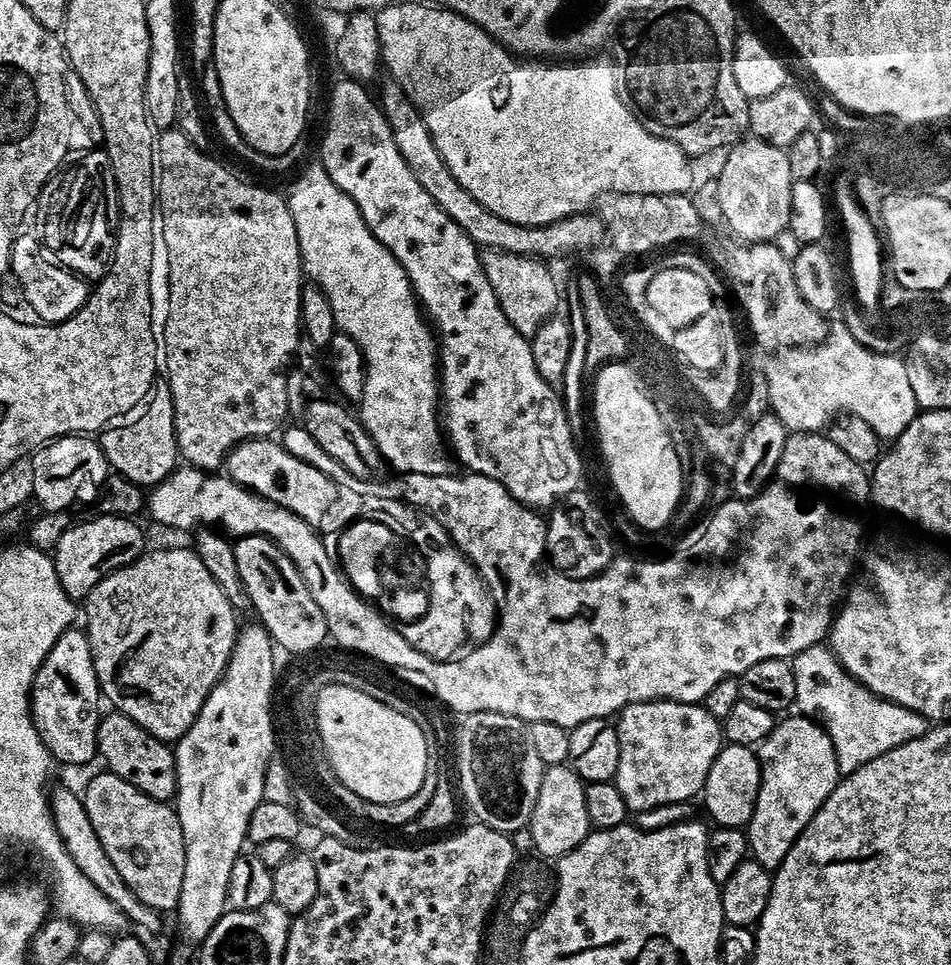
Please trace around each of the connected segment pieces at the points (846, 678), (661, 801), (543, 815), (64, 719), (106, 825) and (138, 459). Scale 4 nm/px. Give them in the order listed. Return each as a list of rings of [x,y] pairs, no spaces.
[[[817,646],[798,654],[792,660],[792,669],[798,682],[796,704],[802,706],[803,715],[818,717],[819,723],[824,725],[836,747],[841,773],[854,773],[908,742],[921,740],[930,730],[929,721],[924,717],[891,704],[884,697],[874,695],[865,684],[858,683],[841,666],[831,647]]]
[[[651,700],[648,704],[631,704],[624,709],[616,724],[622,758],[614,783],[629,813],[652,812],[655,808],[684,804],[703,793],[706,778],[710,778],[718,754],[726,747],[721,721],[716,721],[706,709],[698,704],[679,704],[673,700]]]
[[[570,766],[548,768],[544,772],[544,785],[540,787],[536,813],[530,817],[532,840],[536,843],[537,850],[541,852],[537,852],[541,857],[552,862],[559,861],[560,857],[574,851],[593,831],[586,802],[587,793],[584,779]]]
[[[76,631],[65,632],[40,667],[32,697],[32,711],[44,745],[52,751],[53,761],[60,763],[61,760],[72,768],[84,768],[92,759],[97,759],[100,750],[102,693],[88,633]]]
[[[101,771],[101,776],[96,776],[88,784],[88,789],[82,792],[84,809],[88,812],[90,822],[118,874],[126,882],[126,886],[148,908],[157,914],[163,912],[175,913],[180,906],[182,898],[182,886],[186,882],[186,838],[182,830],[180,815],[171,803],[155,800],[142,790],[130,786],[122,778],[115,776],[113,772]]]
[[[157,391],[151,397],[153,400],[148,413],[138,417],[133,424],[126,425],[124,432],[120,426],[109,427],[106,432],[106,436],[112,440],[120,440],[124,436],[125,444],[116,448],[121,462],[124,463],[122,475],[144,490],[155,489],[162,481],[167,480],[176,471],[181,459],[180,446],[176,443],[176,404],[172,401],[171,391],[163,391]]]

